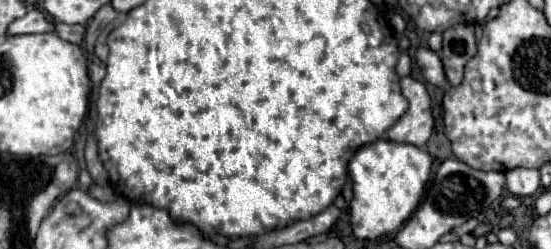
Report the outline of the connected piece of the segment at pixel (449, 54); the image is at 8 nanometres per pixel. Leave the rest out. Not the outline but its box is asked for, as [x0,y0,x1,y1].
[441,25,477,85]

